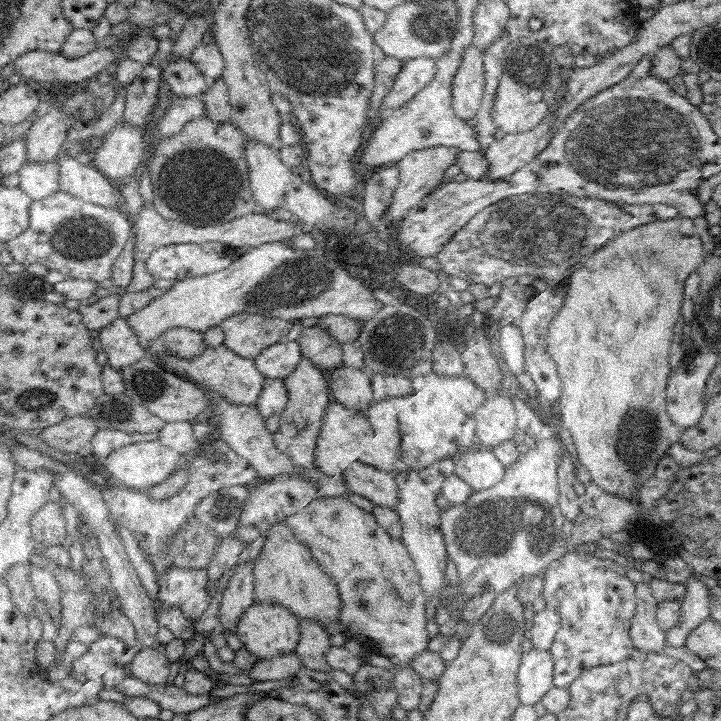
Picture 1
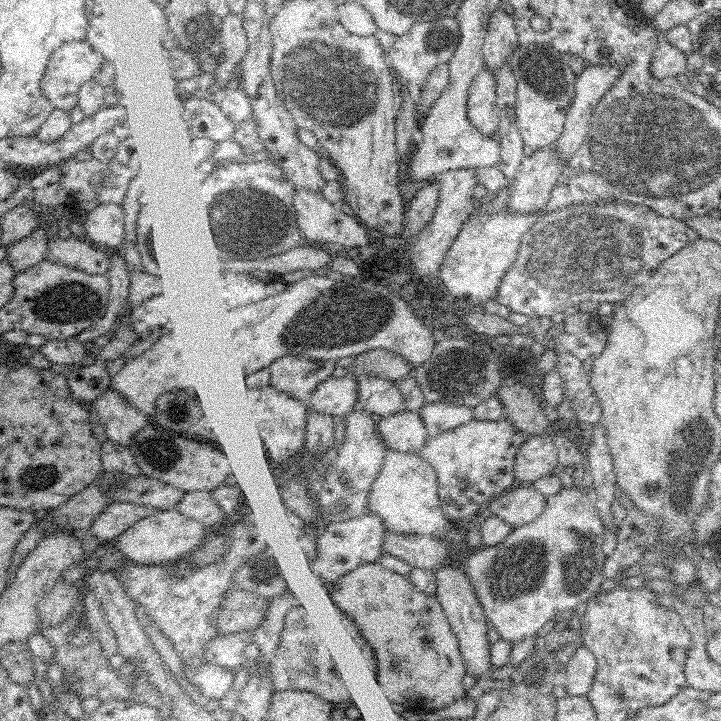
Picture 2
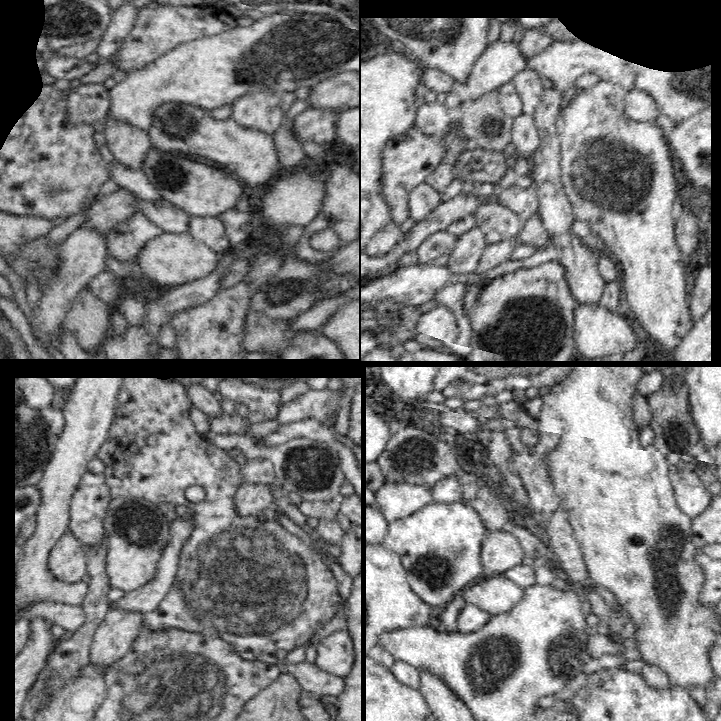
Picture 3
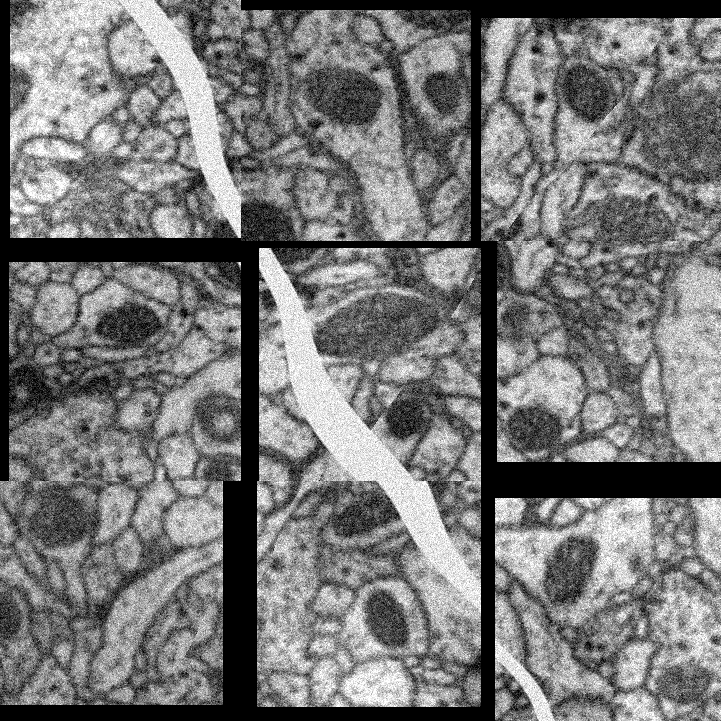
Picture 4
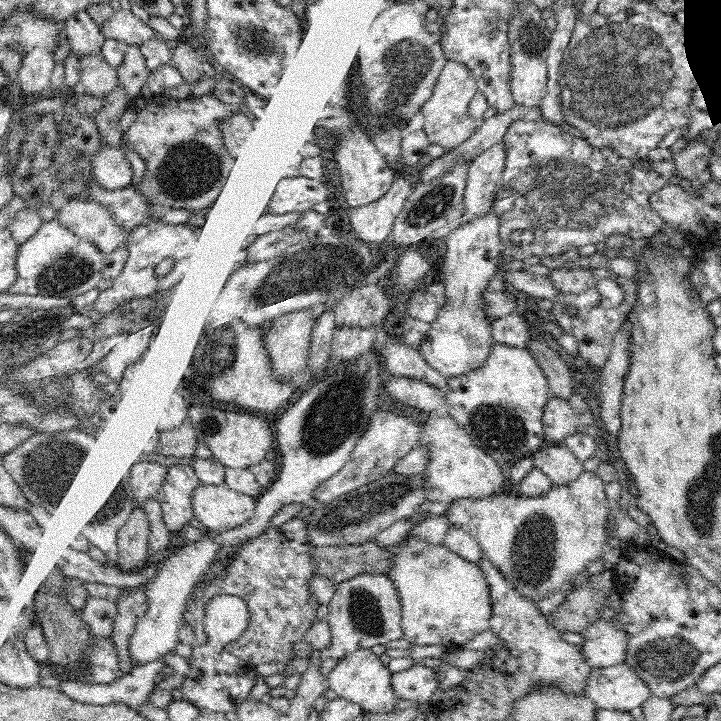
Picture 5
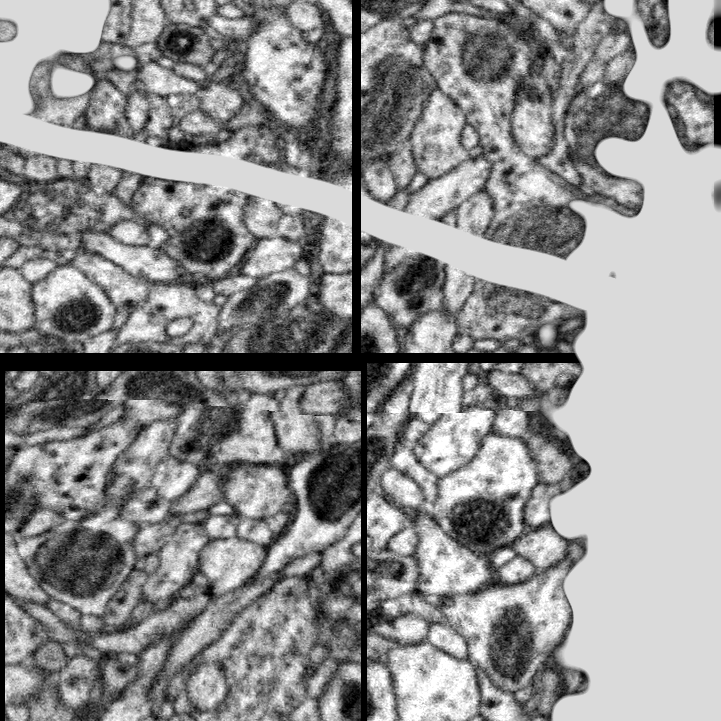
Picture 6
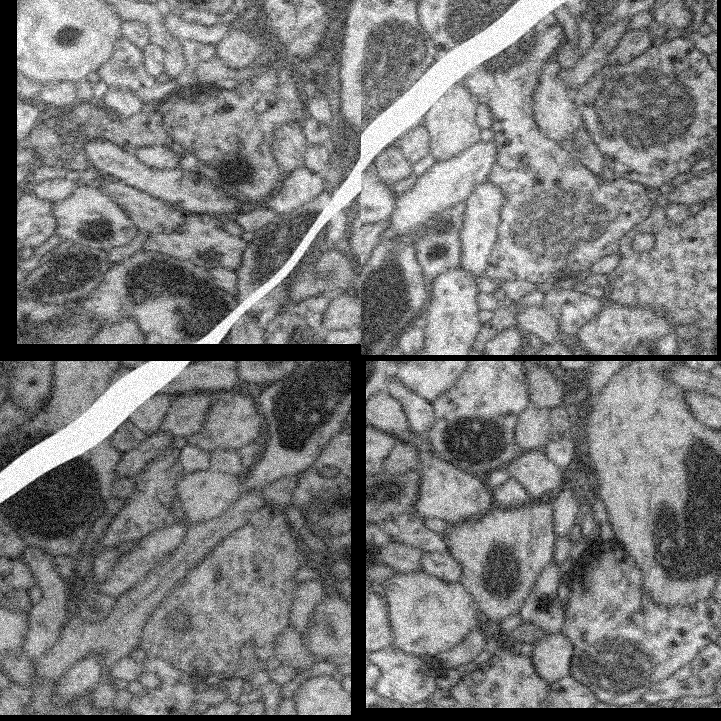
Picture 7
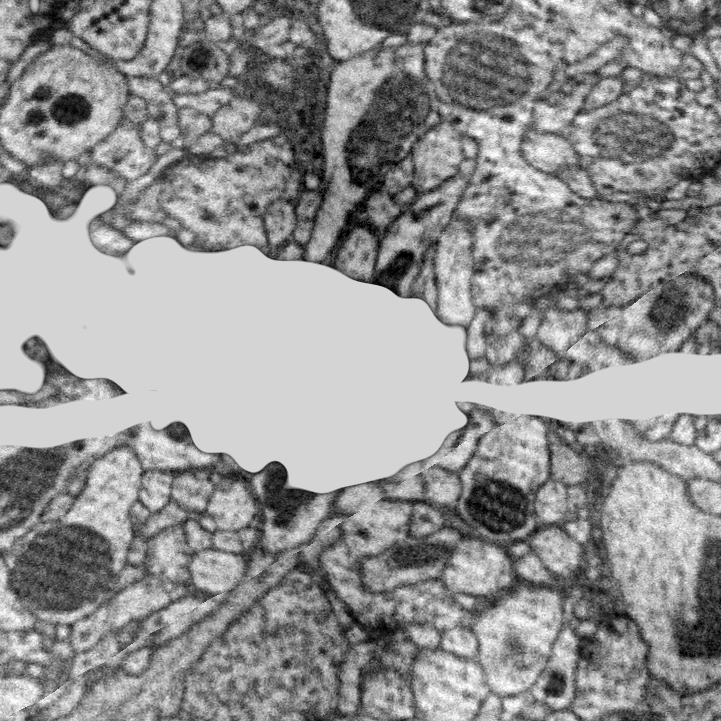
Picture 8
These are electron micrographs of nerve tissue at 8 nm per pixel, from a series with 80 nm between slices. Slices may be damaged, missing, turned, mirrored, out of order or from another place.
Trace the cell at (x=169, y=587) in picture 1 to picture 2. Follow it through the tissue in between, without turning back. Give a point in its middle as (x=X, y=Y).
(x=228, y=650)

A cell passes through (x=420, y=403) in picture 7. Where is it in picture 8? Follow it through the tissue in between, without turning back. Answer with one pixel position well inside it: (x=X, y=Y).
(x=444, y=487)

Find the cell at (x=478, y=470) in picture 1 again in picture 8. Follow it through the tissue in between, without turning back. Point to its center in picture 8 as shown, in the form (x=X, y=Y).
(x=563, y=555)

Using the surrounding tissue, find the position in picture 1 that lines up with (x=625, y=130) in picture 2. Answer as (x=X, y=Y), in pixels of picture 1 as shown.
(x=606, y=129)

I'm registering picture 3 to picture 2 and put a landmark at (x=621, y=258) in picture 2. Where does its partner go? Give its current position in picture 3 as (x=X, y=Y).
(x=201, y=698)

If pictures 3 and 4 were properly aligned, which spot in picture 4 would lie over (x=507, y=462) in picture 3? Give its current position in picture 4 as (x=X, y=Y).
(x=603, y=320)

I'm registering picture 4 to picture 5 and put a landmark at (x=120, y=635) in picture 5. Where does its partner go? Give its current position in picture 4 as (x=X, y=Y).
(x=76, y=673)

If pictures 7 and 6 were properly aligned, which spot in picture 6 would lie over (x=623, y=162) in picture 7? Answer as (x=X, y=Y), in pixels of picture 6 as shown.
(x=610, y=185)

